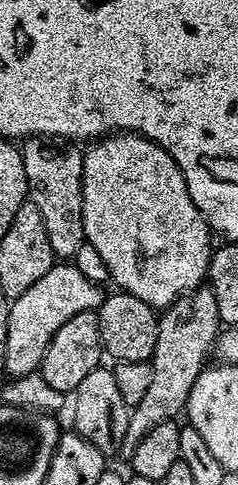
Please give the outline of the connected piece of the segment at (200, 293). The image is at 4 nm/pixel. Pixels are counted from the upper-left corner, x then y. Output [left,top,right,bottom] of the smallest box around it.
[120,284,220,460]

